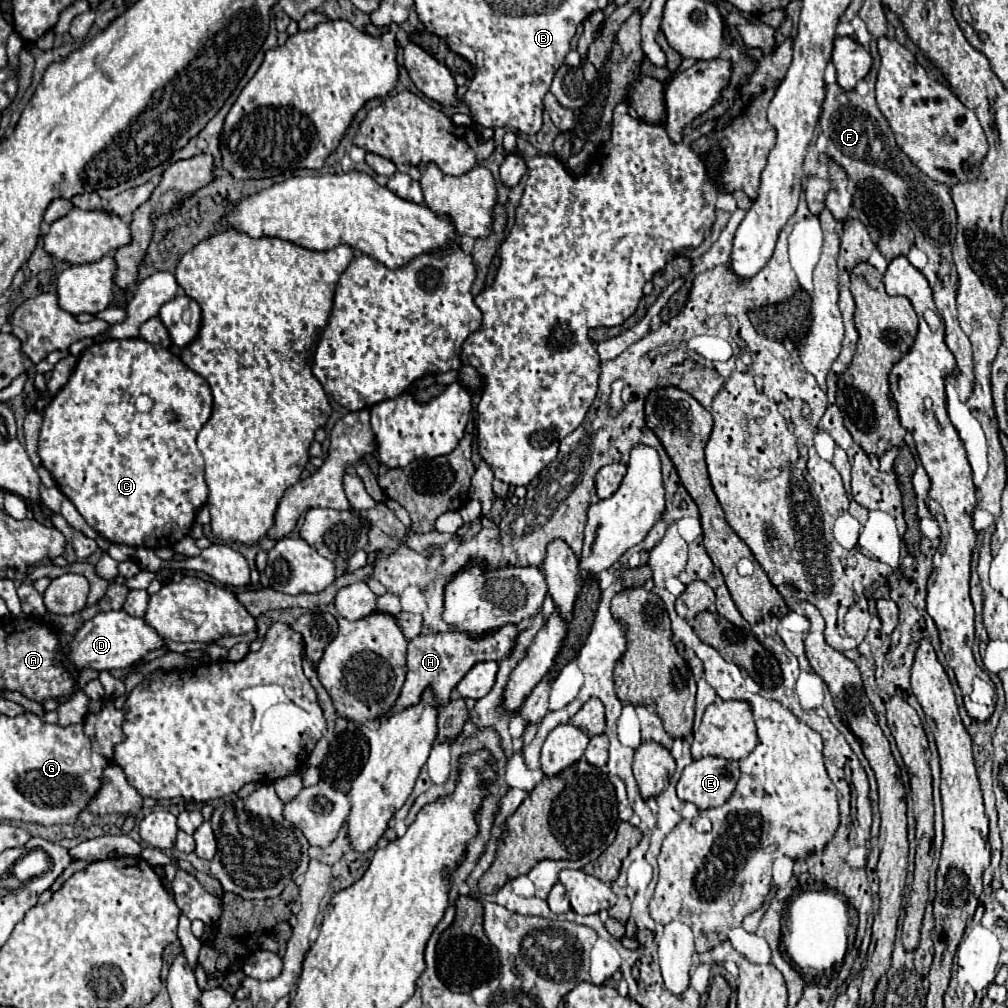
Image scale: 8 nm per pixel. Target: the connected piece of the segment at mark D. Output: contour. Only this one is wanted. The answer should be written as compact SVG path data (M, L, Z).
M107 611L97 613L93 619L85 621L85 625L75 633L71 641L71 663L77 669L97 669L97 671L111 671L111 669L127 669L133 663L141 661L145 653L163 647L163 637L157 635L153 627L145 623L141 617L133 617L125 611Z

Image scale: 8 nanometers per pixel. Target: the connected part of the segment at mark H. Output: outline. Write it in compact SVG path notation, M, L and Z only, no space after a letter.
M501 627L501 631L493 631L493 635L485 635L485 639L469 639L469 635L461 631L449 631L439 635L419 635L413 641L409 641L407 649L407 681L401 689L401 695L391 709L391 713L405 709L409 705L415 705L421 699L421 693L431 687L439 699L439 703L447 701L451 691L457 687L457 683L465 677L465 673L479 661L501 661L511 655L515 647L515 639L521 633L519 627Z

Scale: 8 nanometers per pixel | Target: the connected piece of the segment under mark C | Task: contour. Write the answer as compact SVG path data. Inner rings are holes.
M141 337L97 341L97 343L93 343L91 347L87 347L81 353L81 357L79 357L79 361L77 361L77 365L75 365L69 381L51 399L51 403L45 407L45 411L43 411L43 425L41 425L39 439L37 439L37 451L39 451L39 457L41 457L43 467L55 477L55 483L57 483L59 491L67 499L73 501L73 505L83 515L83 519L99 535L103 535L111 543L125 543L125 545L133 545L133 547L149 547L149 549L155 549L155 547L173 547L177 541L181 541L189 533L189 527L195 521L197 509L201 505L205 505L207 495L209 495L207 483L203 479L203 457L201 457L201 451L197 449L195 437L197 437L199 429L211 417L211 407L213 407L213 395L211 395L209 383L201 375L197 375L195 371L191 371L189 367L185 367L185 363L181 363L179 357L175 357L171 351L163 349L161 345L149 343L149 341L141 339ZM141 393L149 395L155 401L155 405L153 405L153 409L149 413L139 413L133 407L135 399Z

